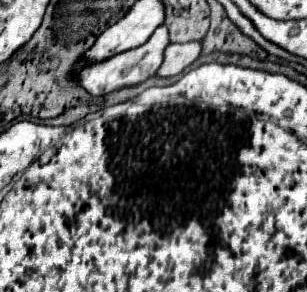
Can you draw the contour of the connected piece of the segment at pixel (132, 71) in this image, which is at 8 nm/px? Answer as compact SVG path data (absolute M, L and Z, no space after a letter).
M162 24L154 30L154 34L148 38L146 44L142 44L138 48L132 48L132 50L126 50L126 52L120 52L120 54L116 54L112 58L106 58L102 62L88 62L80 70L78 82L90 96L106 96L106 94L110 94L114 90L120 90L124 86L140 84L140 82L152 78L158 72L158 68L164 62L164 50L166 50L168 44L170 44L168 28Z

